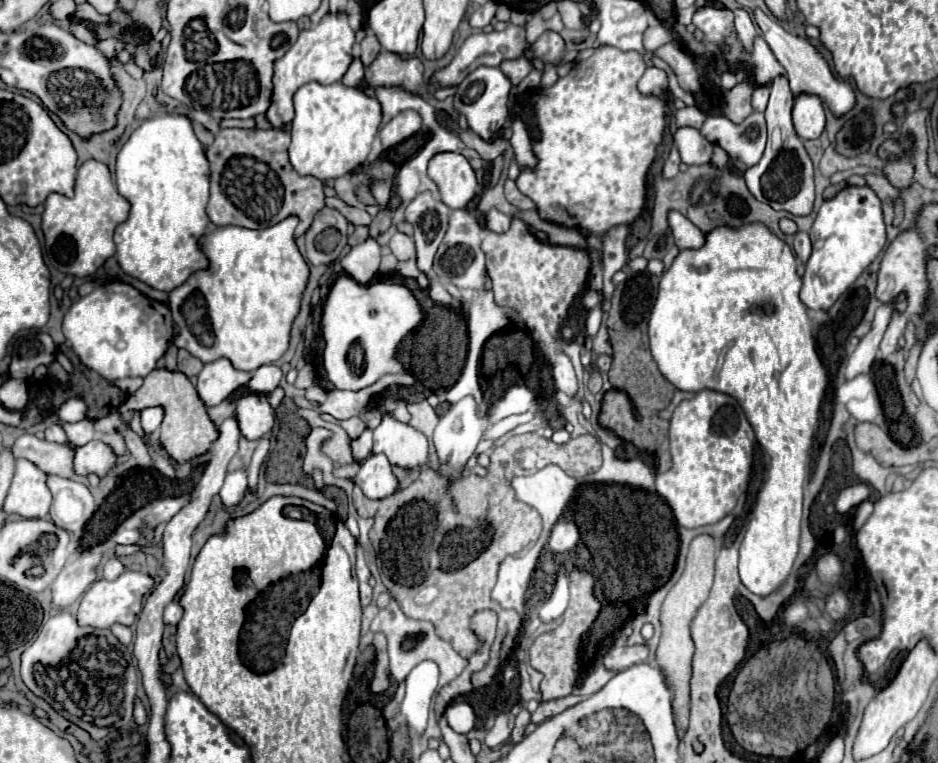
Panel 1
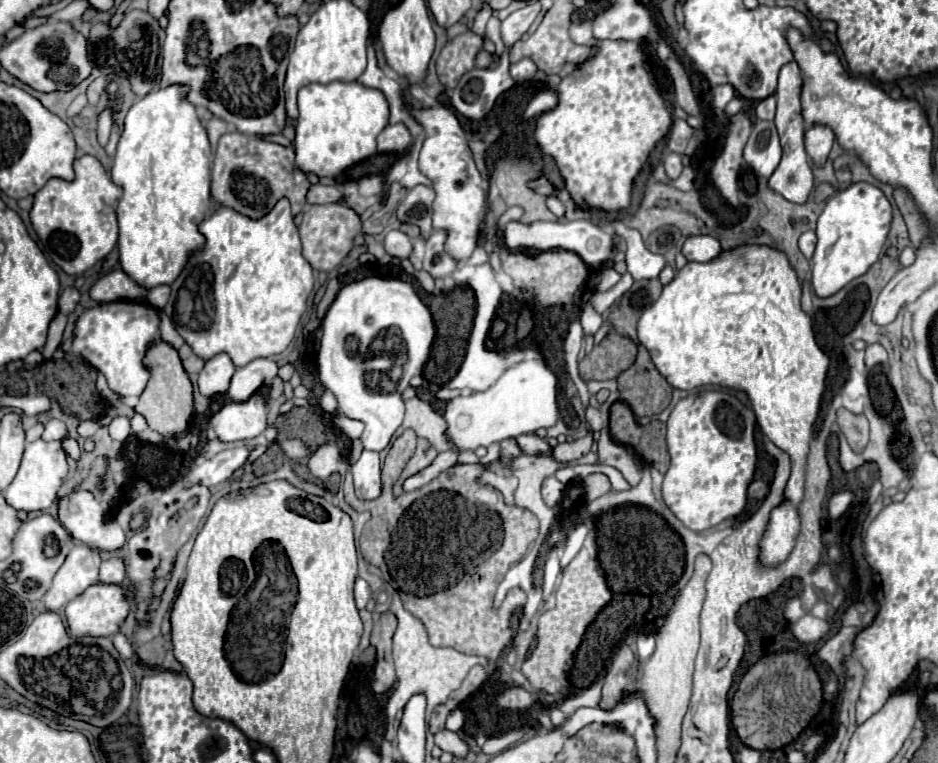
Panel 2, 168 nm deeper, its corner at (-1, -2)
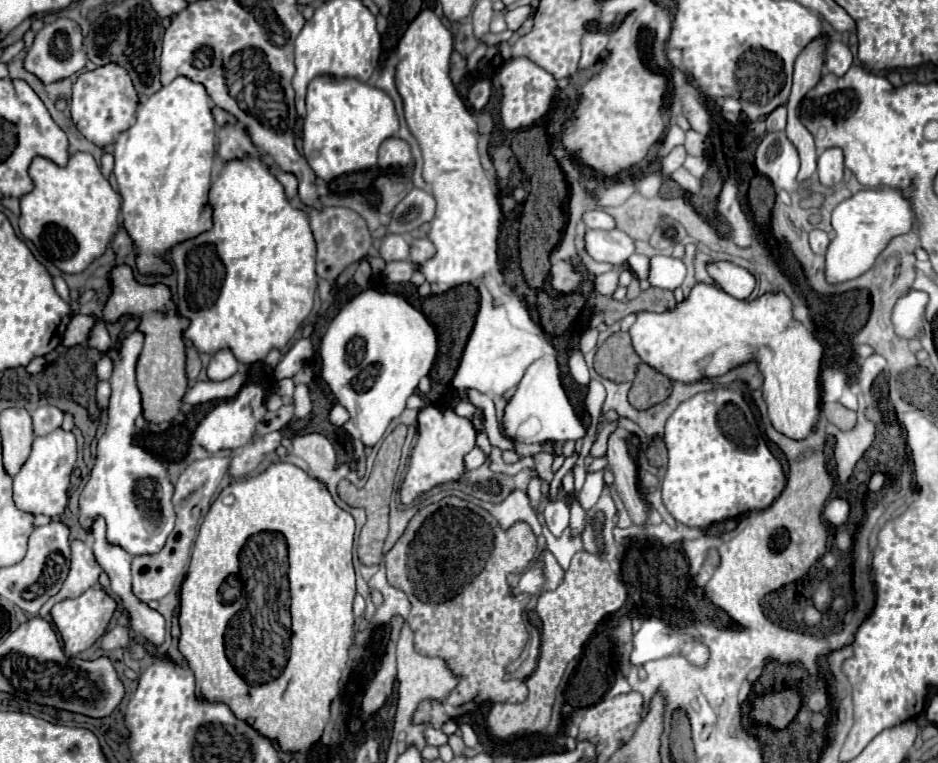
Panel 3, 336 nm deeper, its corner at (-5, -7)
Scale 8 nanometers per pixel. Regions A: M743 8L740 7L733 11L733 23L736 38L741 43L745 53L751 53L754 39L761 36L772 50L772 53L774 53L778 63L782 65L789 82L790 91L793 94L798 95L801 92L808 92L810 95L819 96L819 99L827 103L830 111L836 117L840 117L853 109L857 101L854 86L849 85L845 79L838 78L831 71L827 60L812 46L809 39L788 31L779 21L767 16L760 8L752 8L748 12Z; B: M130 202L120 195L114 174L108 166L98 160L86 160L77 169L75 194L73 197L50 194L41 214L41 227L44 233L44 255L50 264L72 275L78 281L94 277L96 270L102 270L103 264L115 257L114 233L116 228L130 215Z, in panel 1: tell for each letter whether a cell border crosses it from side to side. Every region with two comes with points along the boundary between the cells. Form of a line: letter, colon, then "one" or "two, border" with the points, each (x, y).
A: two, border (752, 10), (753, 22), (757, 26), (760, 35)
B: one

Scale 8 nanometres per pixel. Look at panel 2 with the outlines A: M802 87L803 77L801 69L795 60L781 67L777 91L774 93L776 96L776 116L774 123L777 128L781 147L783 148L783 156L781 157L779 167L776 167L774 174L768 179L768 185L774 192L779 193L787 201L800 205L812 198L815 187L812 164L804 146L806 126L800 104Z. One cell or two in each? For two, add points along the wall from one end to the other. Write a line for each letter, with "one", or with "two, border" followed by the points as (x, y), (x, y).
A: one

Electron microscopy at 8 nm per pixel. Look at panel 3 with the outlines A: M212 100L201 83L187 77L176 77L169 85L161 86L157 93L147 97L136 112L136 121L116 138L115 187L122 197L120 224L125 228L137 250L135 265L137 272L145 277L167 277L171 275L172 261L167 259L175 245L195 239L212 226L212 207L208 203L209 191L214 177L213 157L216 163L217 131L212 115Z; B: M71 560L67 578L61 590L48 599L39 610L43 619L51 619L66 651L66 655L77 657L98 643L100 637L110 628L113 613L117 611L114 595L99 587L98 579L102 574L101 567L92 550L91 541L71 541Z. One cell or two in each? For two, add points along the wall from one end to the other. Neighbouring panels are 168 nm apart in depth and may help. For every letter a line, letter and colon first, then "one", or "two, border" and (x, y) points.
A: one
B: two, border (98, 587), (89, 587), (74, 598), (60, 600), (50, 609), (51, 618)

